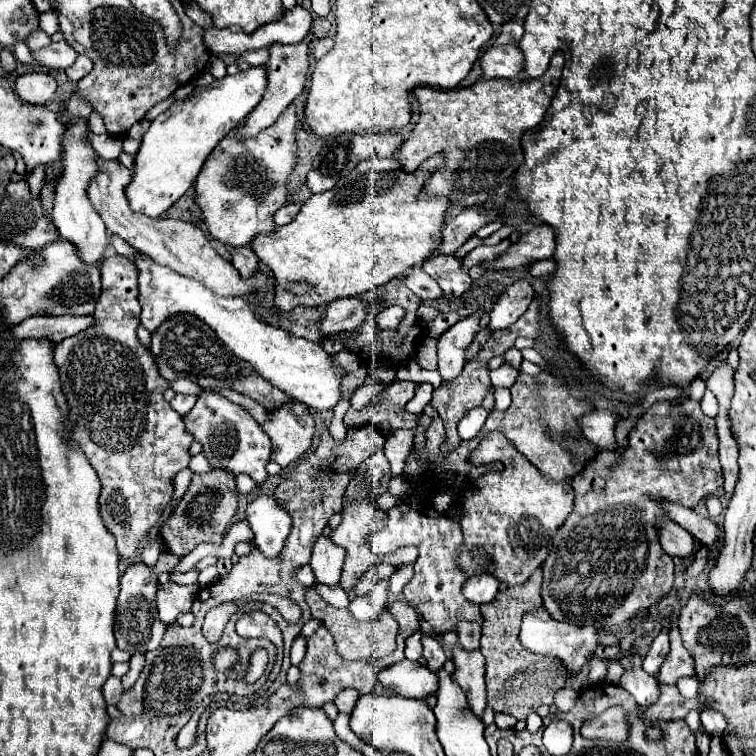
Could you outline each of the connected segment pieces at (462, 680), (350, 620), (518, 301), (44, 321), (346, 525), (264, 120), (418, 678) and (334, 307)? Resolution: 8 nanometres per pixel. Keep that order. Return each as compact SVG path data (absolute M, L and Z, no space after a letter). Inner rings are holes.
M458 648L452 656L452 662L456 666L452 678L460 684L468 698L470 710L480 718L486 708L486 686L484 686L484 656L480 650L464 650Z
M310 586L306 590L306 602L312 610L312 618L322 620L322 624L328 628L328 632L334 636L336 642L336 650L342 658L346 660L364 660L364 658L384 658L390 656L392 650L396 648L396 636L398 636L398 624L394 622L394 618L388 614L388 610L380 612L378 620L370 620L370 622L360 622L352 616L350 610L338 610L334 606L330 606L328 602L324 602L318 594L316 588Z
M518 280L512 286L508 286L506 292L498 296L490 312L488 330L496 332L496 330L506 330L508 326L512 326L528 310L532 298L534 298L534 290L526 280Z
M68 314L68 316L32 316L32 318L24 320L22 324L18 324L12 334L16 334L18 338L20 336L22 338L50 336L50 340L54 344L58 344L60 340L90 328L94 322L96 322L94 314L92 316L76 316L76 314Z
M354 482L348 484L346 496L348 496L350 504L348 504L346 510L342 512L342 522L340 522L340 524L332 530L332 534L330 534L330 540L332 540L336 546L342 546L342 548L346 550L344 570L342 570L342 580L340 580L340 586L342 586L346 592L350 592L350 590L354 588L356 580L358 580L368 568L372 568L374 564L378 564L378 562L394 562L394 566L412 564L412 562L416 562L416 556L418 556L418 550L416 550L416 548L398 548L396 554L384 556L384 558L372 554L372 550L370 550L370 537L373 533L380 531L386 525L387 515L385 511L378 510L376 506L370 506L366 496L364 496L364 500L356 506L356 504L354 504L354 498L356 498L362 490L364 490L364 488L354 488Z
M276 42L276 46L270 46L270 60L266 64L268 68L268 86L266 92L260 100L260 104L252 110L252 114L248 114L246 122L240 126L240 134L244 138L248 136L256 136L260 130L272 126L276 122L276 118L284 112L284 108L302 94L304 84L306 84L306 74L310 72L310 62L308 62L308 44L306 42L296 42L296 44L280 44Z
M412 660L396 662L380 670L376 678L384 688L406 698L426 698L438 690L438 676Z
M344 298L330 302L324 310L324 318L320 318L320 332L324 336L330 336L358 328L368 314L368 306L370 304L362 298Z

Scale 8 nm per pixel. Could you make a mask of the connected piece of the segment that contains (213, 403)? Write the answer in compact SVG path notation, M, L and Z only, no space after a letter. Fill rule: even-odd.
M200 392L194 408L184 416L186 430L202 444L202 454L212 468L222 468L232 474L246 474L258 486L268 478L266 464L270 462L270 438L244 406L238 406L218 394Z

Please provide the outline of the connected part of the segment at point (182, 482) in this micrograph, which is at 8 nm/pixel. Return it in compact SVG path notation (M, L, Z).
M184 468L184 470L180 470L180 474L176 474L176 478L174 478L172 504L170 504L170 508L172 508L172 510L178 506L178 502L182 500L184 492L186 492L186 488L190 486L190 478L192 478L192 470L190 470L190 468Z

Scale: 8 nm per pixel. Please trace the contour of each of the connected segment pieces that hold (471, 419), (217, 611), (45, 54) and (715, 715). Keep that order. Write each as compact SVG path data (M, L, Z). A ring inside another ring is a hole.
M478 406L476 410L468 410L468 414L464 414L464 418L458 422L458 434L462 440L470 440L474 438L480 428L484 426L488 418L488 410L484 410L482 406Z
M222 604L222 606L216 606L212 608L206 618L204 618L204 624L202 624L202 634L208 642L216 644L226 628L226 622L230 620L230 616L234 614L236 610L236 604Z
M64 40L62 42L52 42L50 46L34 52L34 58L40 62L40 66L48 70L66 70L68 66L74 64L78 52L68 46Z
M716 710L700 712L700 720L702 720L704 730L710 736L722 736L722 732L726 730L726 718L720 712L716 712Z

